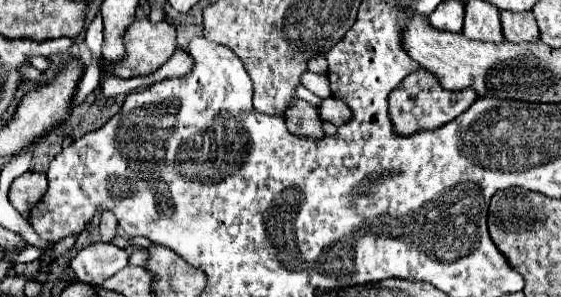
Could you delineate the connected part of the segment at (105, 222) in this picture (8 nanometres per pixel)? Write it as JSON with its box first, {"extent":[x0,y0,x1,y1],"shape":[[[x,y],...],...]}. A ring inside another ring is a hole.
{"extent":[100,211,118,243],"shape":[[[102,211],[102,215],[100,215],[100,235],[102,235],[104,243],[112,241],[112,237],[116,235],[116,227],[118,227],[118,221],[114,219],[114,213]]]}

